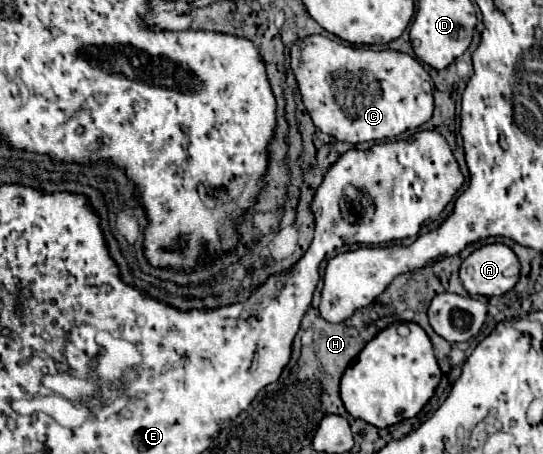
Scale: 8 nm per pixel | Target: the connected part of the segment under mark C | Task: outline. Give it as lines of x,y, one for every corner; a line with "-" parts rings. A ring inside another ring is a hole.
313,34
297,40
291,46
291,70
301,90
303,106
307,108
313,124
321,132
349,144
395,138
405,130
419,128
433,114
433,80
427,70
417,62
417,58
405,52
371,50
343,44
321,34

